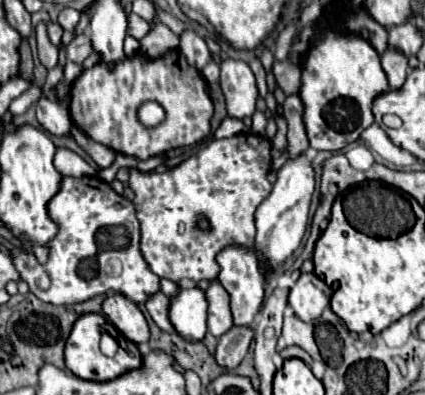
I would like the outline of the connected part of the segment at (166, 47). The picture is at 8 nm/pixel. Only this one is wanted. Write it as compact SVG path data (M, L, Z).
M157 25L143 39L139 51L149 51L149 55L161 55L161 51L171 51L179 47L179 37L171 33L165 25Z

